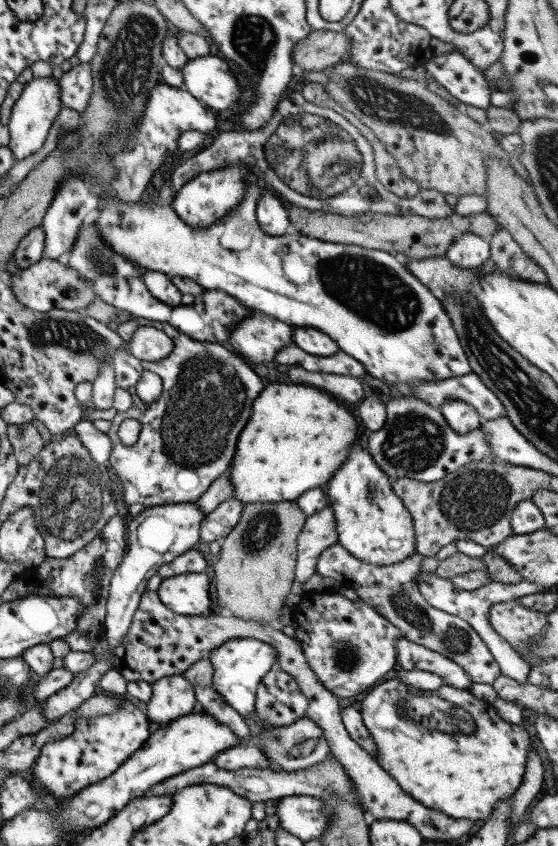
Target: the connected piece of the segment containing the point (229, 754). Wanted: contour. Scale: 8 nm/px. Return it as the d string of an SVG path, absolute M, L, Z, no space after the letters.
M253 744L248 747L233 746L232 748L227 748L225 752L216 755L210 762L225 771L233 771L245 767L269 770L269 764L266 759L262 756L259 748Z

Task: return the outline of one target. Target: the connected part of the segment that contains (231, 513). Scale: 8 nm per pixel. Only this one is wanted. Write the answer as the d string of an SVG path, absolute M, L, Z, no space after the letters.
M233 497L218 504L199 523L199 538L208 543L213 540L220 541L239 521L242 505Z

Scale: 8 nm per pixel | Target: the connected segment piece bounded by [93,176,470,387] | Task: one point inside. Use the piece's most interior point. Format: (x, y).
(374, 310)

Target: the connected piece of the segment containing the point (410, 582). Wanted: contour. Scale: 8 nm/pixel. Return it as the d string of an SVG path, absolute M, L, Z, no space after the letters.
M335 543L319 553L315 574L333 578L348 586L359 599L369 603L375 612L399 628L403 638L453 661L467 673L471 682L493 684L493 680L500 675L500 670L490 649L467 622L437 610L423 600L423 595L417 588L419 568L421 555L417 553L407 555L399 563L375 565L351 556L339 543Z

